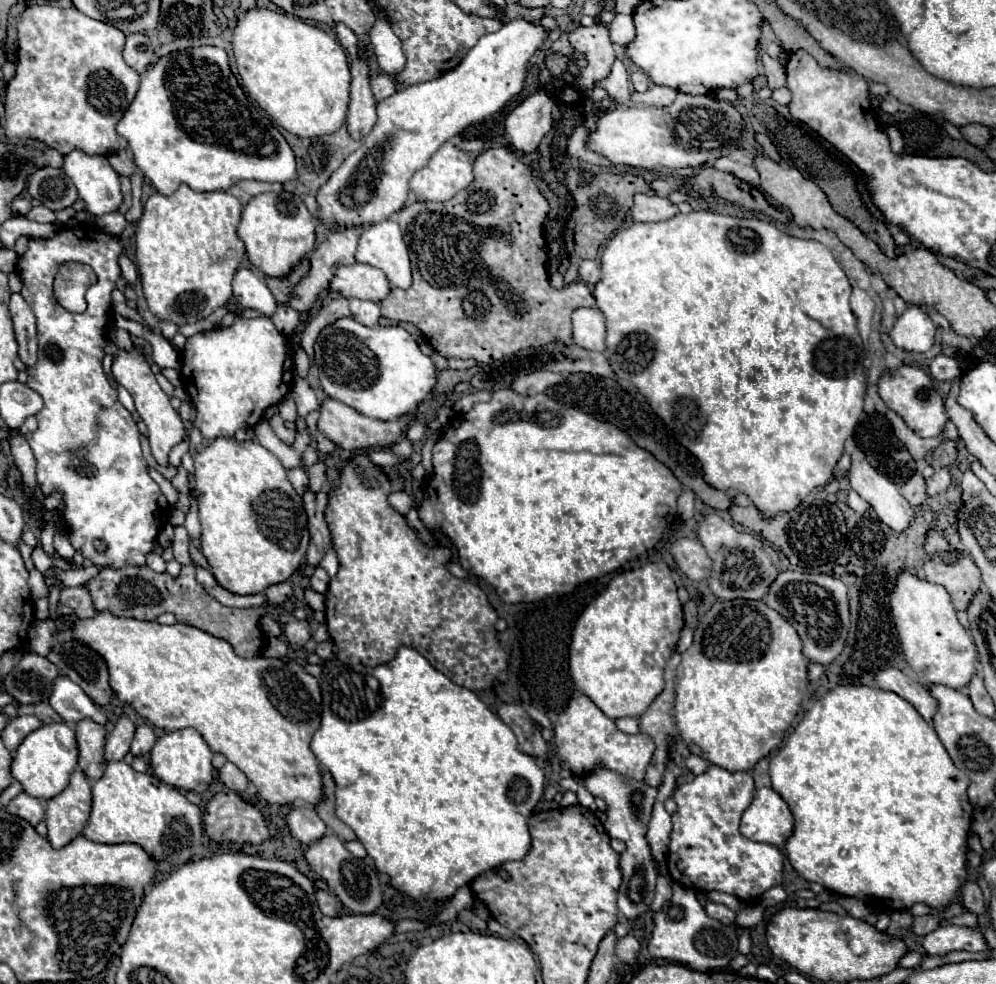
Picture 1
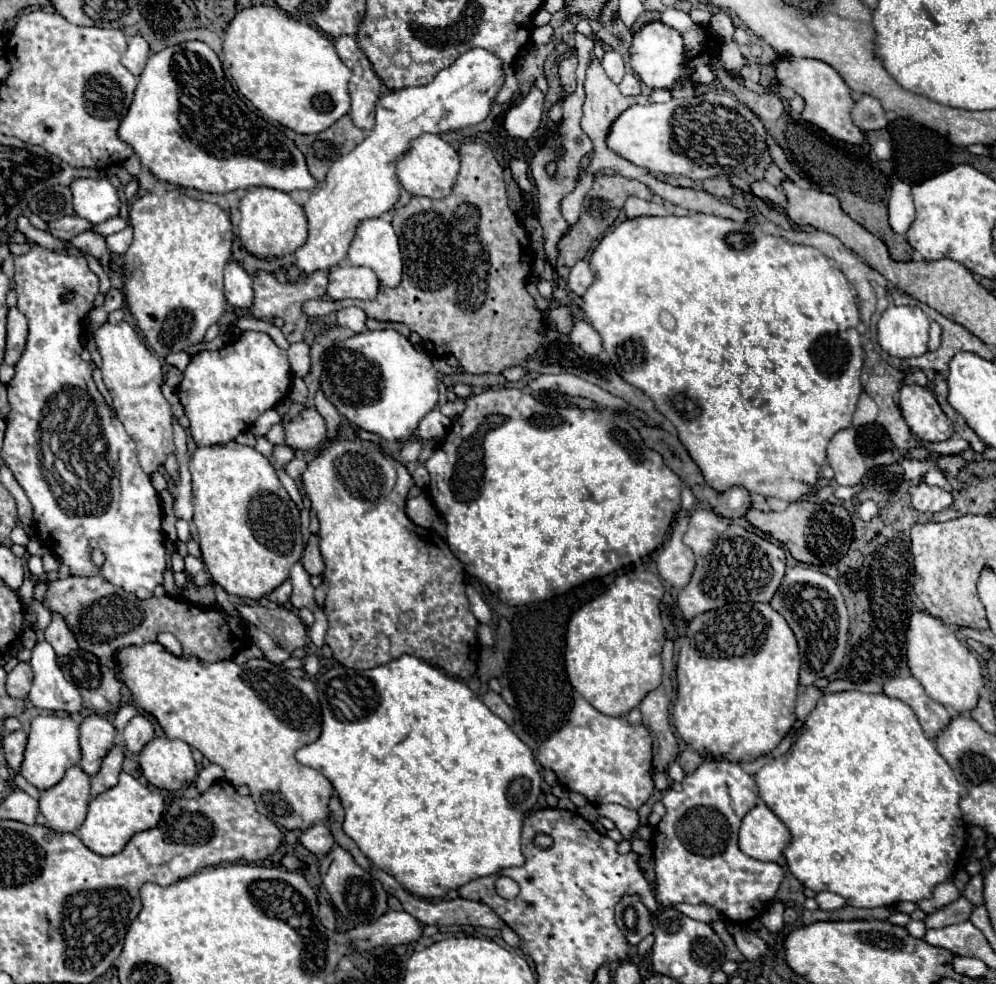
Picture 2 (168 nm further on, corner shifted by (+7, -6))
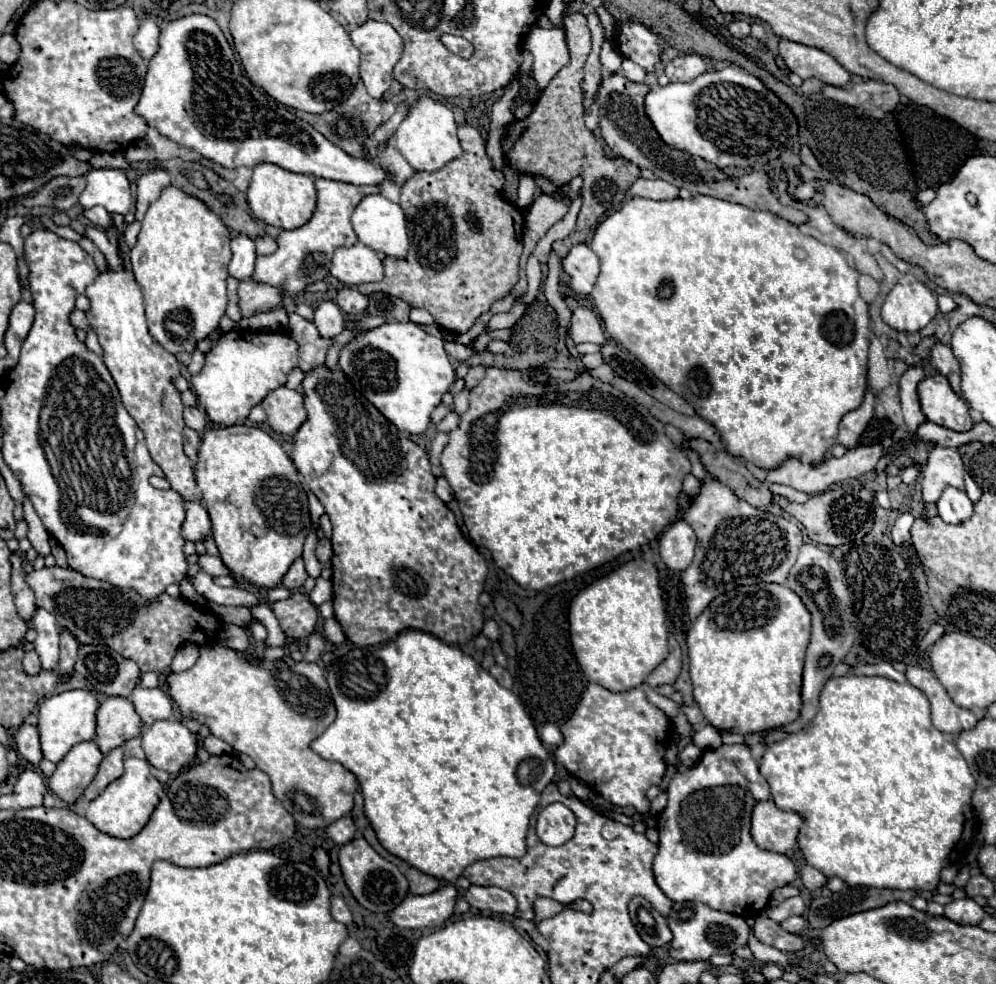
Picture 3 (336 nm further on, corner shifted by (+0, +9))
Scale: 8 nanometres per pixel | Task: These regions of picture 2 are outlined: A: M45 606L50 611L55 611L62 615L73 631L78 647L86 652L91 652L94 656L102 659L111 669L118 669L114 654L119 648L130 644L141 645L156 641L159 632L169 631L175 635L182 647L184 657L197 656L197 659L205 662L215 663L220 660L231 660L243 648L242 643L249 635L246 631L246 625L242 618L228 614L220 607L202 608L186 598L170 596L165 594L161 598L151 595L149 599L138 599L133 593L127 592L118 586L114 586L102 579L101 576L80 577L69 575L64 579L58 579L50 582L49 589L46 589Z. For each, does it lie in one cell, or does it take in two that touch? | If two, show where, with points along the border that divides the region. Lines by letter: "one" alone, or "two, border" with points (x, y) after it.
A: one

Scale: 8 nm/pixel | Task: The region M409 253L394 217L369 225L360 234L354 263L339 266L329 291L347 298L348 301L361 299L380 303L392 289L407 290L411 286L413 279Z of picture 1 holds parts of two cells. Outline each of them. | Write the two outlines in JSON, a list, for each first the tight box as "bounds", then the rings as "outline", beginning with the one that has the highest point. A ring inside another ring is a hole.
[{"bounds":[355,217,412,290],"outline":[[[394,217],[365,227],[360,234],[355,261],[384,272],[392,289],[407,290],[412,282],[410,254]]]},{"bounds":[329,261,391,302],"outline":[[[354,261],[345,266],[339,266],[329,291],[350,299],[371,300],[382,302],[389,291],[391,284],[386,275],[379,268]]]}]

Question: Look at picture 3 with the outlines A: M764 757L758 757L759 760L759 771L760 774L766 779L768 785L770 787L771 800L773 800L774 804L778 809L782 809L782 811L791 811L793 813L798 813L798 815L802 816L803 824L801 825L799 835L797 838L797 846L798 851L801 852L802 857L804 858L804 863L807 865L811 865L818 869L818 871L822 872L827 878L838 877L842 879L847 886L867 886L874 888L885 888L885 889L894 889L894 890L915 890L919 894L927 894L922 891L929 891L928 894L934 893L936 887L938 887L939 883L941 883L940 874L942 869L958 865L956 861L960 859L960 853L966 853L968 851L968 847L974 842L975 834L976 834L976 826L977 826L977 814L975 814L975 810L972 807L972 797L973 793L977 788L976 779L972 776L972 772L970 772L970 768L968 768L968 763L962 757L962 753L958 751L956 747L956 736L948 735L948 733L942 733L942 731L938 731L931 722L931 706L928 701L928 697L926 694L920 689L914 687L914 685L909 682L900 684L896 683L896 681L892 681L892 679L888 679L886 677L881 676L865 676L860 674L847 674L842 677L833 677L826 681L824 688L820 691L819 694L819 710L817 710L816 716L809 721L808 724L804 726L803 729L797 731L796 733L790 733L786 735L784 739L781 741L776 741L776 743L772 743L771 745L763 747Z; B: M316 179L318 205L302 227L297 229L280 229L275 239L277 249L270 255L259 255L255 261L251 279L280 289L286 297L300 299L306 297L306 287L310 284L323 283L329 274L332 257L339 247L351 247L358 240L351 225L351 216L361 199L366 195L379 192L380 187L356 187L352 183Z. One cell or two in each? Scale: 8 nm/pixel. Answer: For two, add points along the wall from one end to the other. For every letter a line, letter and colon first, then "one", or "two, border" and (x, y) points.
A: one
B: one

